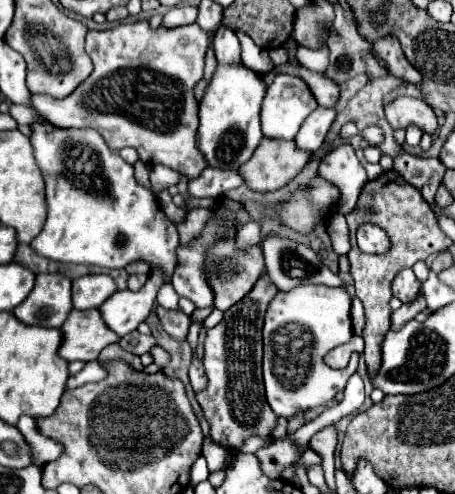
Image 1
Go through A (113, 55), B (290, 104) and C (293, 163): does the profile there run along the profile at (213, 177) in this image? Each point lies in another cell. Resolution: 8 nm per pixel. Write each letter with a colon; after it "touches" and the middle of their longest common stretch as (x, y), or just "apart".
A: touches (198, 175)
B: apart
C: touches (240, 176)

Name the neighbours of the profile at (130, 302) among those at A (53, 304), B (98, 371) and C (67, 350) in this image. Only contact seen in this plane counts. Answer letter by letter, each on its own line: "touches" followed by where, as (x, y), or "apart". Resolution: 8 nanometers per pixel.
A: apart
B: apart
C: touches (106, 325)

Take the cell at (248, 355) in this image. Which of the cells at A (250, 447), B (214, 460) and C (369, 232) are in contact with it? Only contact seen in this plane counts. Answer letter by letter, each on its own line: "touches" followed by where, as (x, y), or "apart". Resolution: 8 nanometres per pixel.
A: touches (249, 437)
B: touches (219, 444)
C: apart

